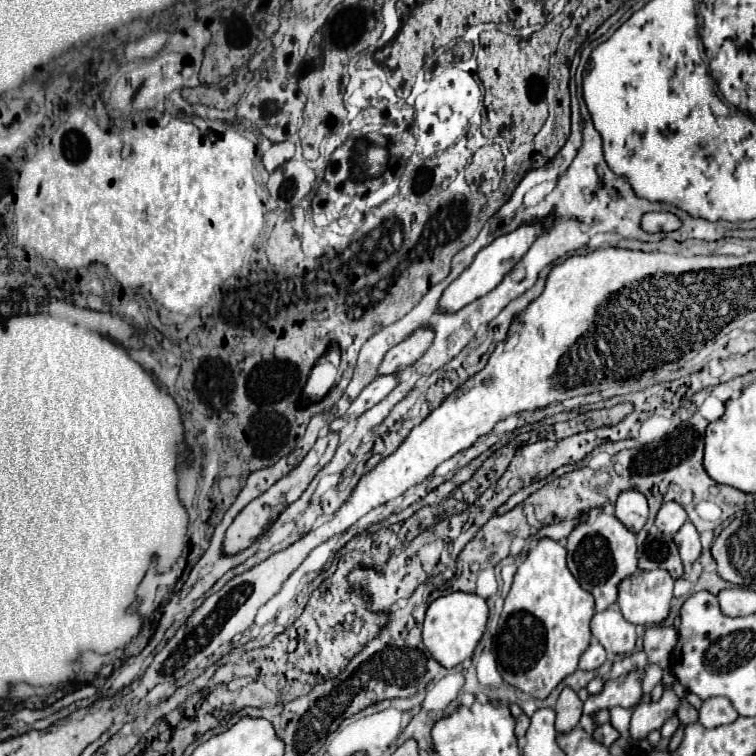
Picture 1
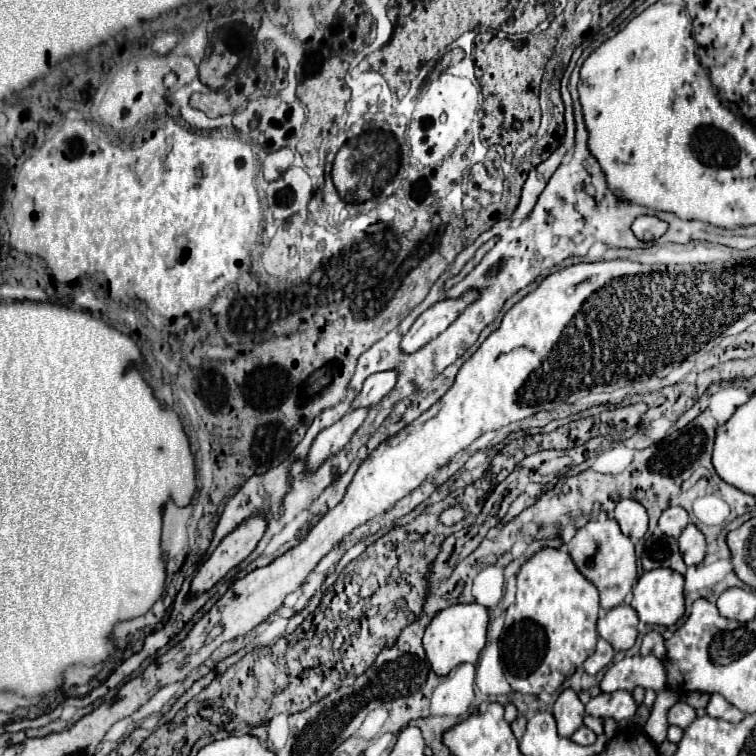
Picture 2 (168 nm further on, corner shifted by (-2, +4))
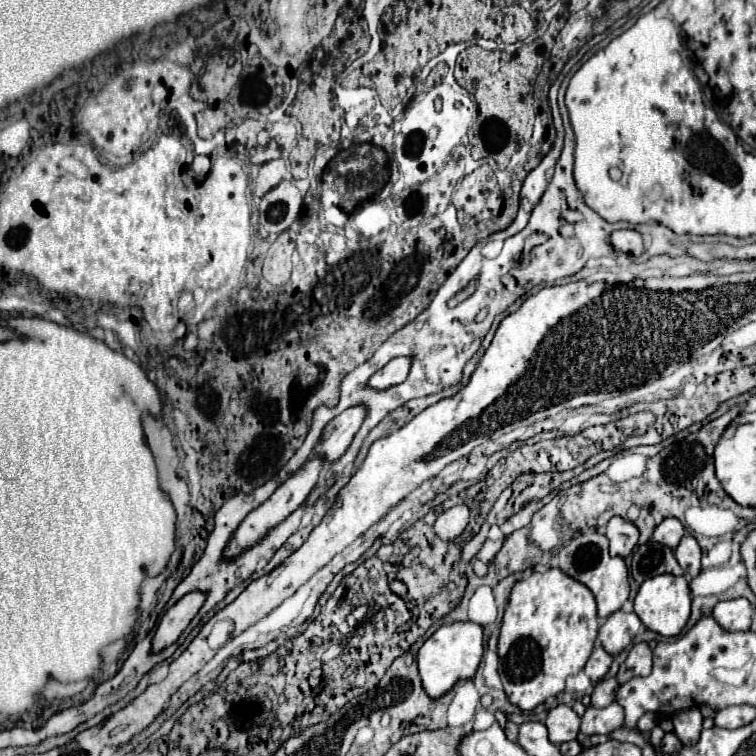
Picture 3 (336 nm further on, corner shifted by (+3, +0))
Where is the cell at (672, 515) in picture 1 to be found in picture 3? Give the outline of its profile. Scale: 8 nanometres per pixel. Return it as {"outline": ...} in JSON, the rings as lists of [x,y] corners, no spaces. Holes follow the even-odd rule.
{"outline":[[[666,518],[662,520],[662,524],[654,530],[654,540],[662,542],[664,546],[670,546],[672,550],[678,546],[678,542],[682,540],[682,536],[686,534],[684,526],[680,524],[680,520],[676,518]]]}

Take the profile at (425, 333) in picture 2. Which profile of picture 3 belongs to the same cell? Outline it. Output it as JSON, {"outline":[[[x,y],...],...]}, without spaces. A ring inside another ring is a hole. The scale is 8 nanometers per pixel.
{"outline":[[[406,356],[394,358],[368,380],[368,386],[374,390],[386,390],[390,386],[398,386],[406,380],[408,370],[410,370],[410,358]]]}

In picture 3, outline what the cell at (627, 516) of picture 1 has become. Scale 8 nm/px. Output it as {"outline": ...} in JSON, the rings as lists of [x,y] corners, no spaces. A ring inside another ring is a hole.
{"outline":[[[614,516],[608,522],[606,538],[610,540],[610,554],[626,558],[638,544],[638,528],[632,522],[620,516]]]}

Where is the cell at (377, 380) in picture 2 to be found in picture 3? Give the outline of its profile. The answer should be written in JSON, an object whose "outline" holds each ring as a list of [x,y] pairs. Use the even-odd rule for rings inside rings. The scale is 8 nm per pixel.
{"outline":[[[354,406],[338,414],[332,422],[326,424],[320,442],[314,446],[314,456],[326,458],[326,462],[336,462],[350,446],[364,416],[366,416],[364,406]]]}

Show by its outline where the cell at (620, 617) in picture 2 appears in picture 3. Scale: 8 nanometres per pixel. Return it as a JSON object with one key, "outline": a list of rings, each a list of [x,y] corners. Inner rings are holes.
{"outline":[[[618,610],[604,620],[604,624],[598,630],[598,640],[610,656],[616,656],[632,642],[640,624],[642,622],[634,612],[626,614],[626,612]]]}

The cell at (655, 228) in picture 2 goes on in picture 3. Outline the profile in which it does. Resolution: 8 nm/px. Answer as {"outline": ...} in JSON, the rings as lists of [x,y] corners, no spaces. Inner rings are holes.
{"outline":[[[616,230],[610,234],[610,244],[616,252],[628,254],[628,256],[640,256],[644,246],[642,246],[642,236],[636,230]]]}

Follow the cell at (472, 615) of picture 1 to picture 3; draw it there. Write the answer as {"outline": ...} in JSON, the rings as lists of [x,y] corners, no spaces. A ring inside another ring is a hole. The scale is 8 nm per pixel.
{"outline":[[[454,622],[454,624],[444,624],[440,626],[418,650],[416,662],[418,662],[418,672],[422,678],[422,688],[430,698],[440,698],[458,680],[468,680],[474,678],[480,660],[484,652],[484,642],[482,642],[482,628],[474,622]]]}

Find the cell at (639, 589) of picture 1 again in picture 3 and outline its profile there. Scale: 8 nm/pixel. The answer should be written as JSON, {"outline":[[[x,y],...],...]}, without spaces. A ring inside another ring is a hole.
{"outline":[[[660,574],[660,576],[648,578],[640,586],[634,600],[634,612],[638,614],[638,618],[648,630],[662,636],[678,636],[690,618],[690,604],[692,604],[692,596],[690,596],[688,580],[684,576]]]}

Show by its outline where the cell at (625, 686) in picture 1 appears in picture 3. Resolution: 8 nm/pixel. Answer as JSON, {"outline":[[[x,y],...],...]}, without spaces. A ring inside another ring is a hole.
{"outline":[[[612,702],[606,708],[594,708],[588,706],[586,714],[582,716],[582,726],[580,732],[584,736],[594,736],[594,734],[612,734],[614,730],[618,730],[624,722],[624,710],[622,706],[618,706],[616,702]]]}

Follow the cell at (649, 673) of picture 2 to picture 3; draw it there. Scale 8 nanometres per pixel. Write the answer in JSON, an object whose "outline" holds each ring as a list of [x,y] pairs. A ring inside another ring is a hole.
{"outline":[[[604,678],[596,684],[594,692],[590,694],[590,704],[594,708],[606,708],[608,704],[614,702],[618,692],[618,680],[616,678]]]}

